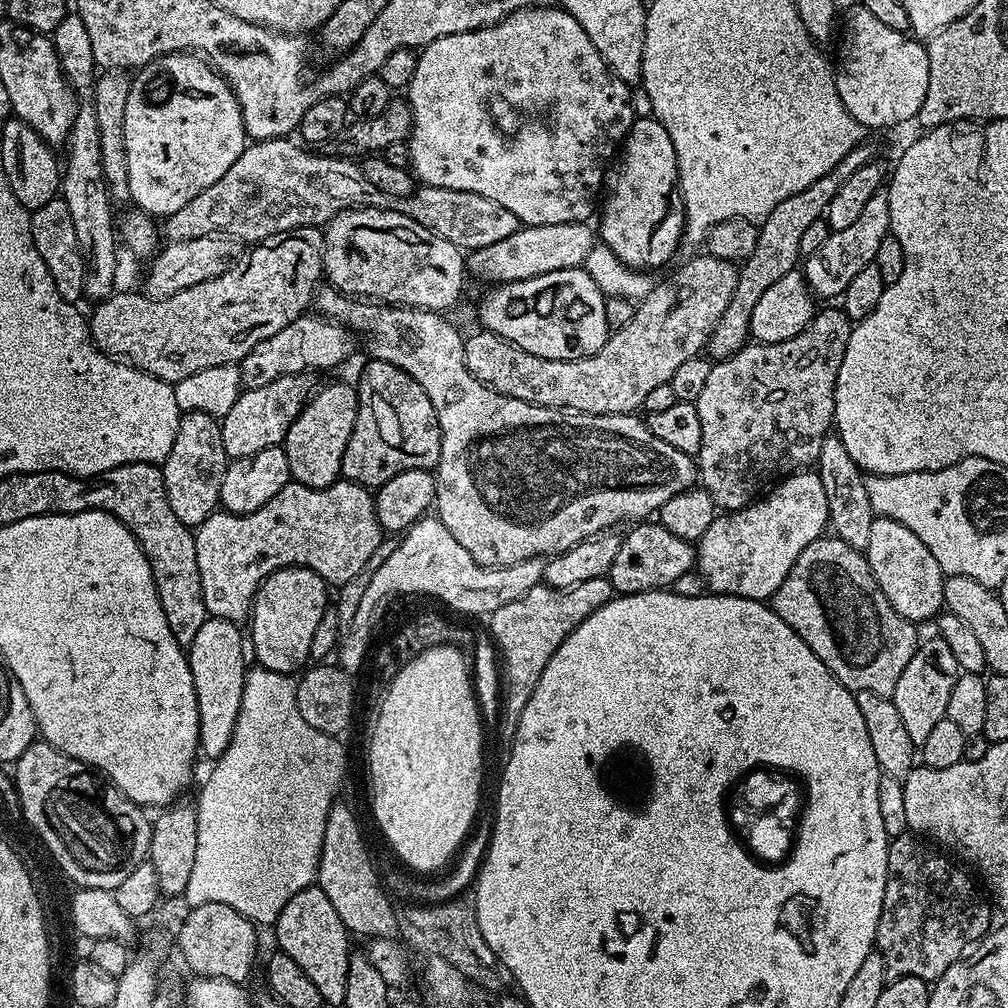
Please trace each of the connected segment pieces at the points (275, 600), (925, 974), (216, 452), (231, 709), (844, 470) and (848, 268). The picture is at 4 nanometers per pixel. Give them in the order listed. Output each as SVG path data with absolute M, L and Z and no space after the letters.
M283 568L260 583L250 613L250 648L256 651L255 663L259 667L292 674L295 668L303 669L309 663L314 629L318 627L318 622L322 622L322 614L330 608L328 591L330 588L326 581L309 568Z
M911 831L888 842L888 885L875 947L884 955L884 966L892 978L913 976L939 981L953 962L988 935L994 924L991 906L959 868L961 865L943 851L927 846L932 847Z
M185 412L178 422L178 434L174 434L174 446L162 461L164 485L170 502L170 510L189 526L201 524L210 513L217 511L222 490L222 478L230 461L222 446L220 420L202 412Z
M209 617L206 622L202 624L201 629L197 631L197 635L194 638L191 644L187 645L186 655L188 657L188 665L190 666L191 677L194 679L194 688L195 688L195 696L196 701L198 702L198 710L199 710L199 742L201 753L204 753L210 757L210 760L219 759L221 754L223 754L226 750L226 746L232 741L234 726L237 722L237 714L238 710L241 708L241 698L242 698L242 690L245 686L245 675L246 675L246 663L244 664L244 648L246 652L246 644L242 642L242 636L238 630L239 625L235 621L226 620L226 619L218 619L216 617Z
M835 434L824 437L822 450L818 454L814 468L819 472L822 486L826 490L828 523L831 531L851 548L863 550L866 542L870 542L870 526L874 519L865 473L856 465L854 458L846 454L846 446Z
M881 190L866 202L862 214L858 214L858 219L846 230L837 232L829 231L826 242L814 250L814 254L806 257L802 264L802 271L805 280L808 281L809 288L817 297L836 296L843 297L846 286L850 286L850 281L858 275L861 270L866 270L866 266L874 263L878 254L878 245L882 243L882 238L890 234L890 206L888 205L888 193Z

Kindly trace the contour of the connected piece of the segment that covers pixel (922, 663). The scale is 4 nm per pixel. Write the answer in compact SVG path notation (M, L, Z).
M939 638L928 640L925 644L923 641L917 647L914 658L910 658L906 670L902 670L902 678L898 678L898 686L894 686L890 699L898 708L899 717L916 746L926 742L934 726L946 719L946 702L950 702L950 690L954 690L954 682L960 673L954 654L950 654L950 646Z

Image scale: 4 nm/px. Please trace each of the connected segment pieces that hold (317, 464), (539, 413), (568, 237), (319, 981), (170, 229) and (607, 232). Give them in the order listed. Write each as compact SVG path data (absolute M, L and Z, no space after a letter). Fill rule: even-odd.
M328 384L319 392L320 389L304 405L298 418L294 418L282 445L290 466L291 479L308 488L328 488L341 479L342 454L346 454L346 442L350 442L350 434L354 430L354 422L358 414L358 402L360 401L357 389L353 385L351 388L348 384Z
M328 286L317 291L314 297L314 304L325 317L335 318L337 321L343 322L349 329L361 328L364 332L376 332L376 336L380 340L376 340L372 344L371 355L378 360L384 360L387 364L398 366L406 374L410 374L410 378L414 378L414 382L418 382L418 386L422 386L422 390L426 390L426 394L430 398L430 402L436 411L438 418L438 426L440 427L440 460L434 469L436 478L436 499L434 501L435 515L444 523L446 530L450 530L450 534L454 534L454 538L458 538L458 543L466 549L466 554L470 554L470 558L474 558L474 562L482 568L499 568L510 564L517 564L523 560L534 560L537 558L551 558L570 550L578 542L588 540L591 536L599 536L605 530L612 530L615 524L620 524L623 520L634 518L640 520L648 518L651 514L659 513L660 508L670 498L674 498L678 494L689 491L697 483L698 468L694 463L693 457L682 454L682 450L674 450L674 446L666 446L666 442L662 442L662 438L654 438L654 434L648 428L647 423L643 419L639 420L639 415L625 414L623 416L585 416L582 412L570 412L558 408L540 408L536 404L527 404L518 398L510 398L498 394L494 390L490 390L482 382L478 382L470 374L470 370L464 361L464 341L465 337L460 336L460 332L445 317L438 312L430 312L426 308L405 308L403 306L384 306L379 312L376 307L368 302L353 302L349 297L339 293L335 288Z
M558 222L554 226L521 226L510 238L494 242L494 246L471 249L466 256L466 268L488 286L518 282L526 278L538 278L538 274L550 274L554 270L578 268L583 265L594 243L594 232L587 223Z
M318 886L303 888L282 906L282 914L278 914L274 925L276 945L299 966L314 986L318 986L318 994L322 994L325 1005L343 1005L346 998L346 974L350 966L350 949L348 927L338 918L338 910L334 910L334 902L326 898L326 894Z
M281 138L249 143L234 166L230 166L214 186L206 186L198 198L190 198L182 210L163 221L163 235L174 241L219 234L251 246L295 228L327 225L339 212L349 208L377 207L376 188L370 186L363 175L352 176L352 168L348 165L351 163L347 159L311 156L303 152L308 150L299 143L292 142Z
M636 118L628 127L624 143L606 176L606 187L602 192L602 211L599 216L599 239L627 268L660 268L675 254L676 247L680 244L680 235L685 235L686 232L684 200L680 197L678 158L674 142L670 142L670 134L666 134L666 126L659 124L655 118Z

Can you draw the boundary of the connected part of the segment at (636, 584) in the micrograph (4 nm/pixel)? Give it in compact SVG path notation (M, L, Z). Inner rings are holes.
M640 522L628 533L623 533L618 554L610 566L607 577L617 593L629 596L639 592L658 592L671 589L689 571L693 571L696 562L695 547L689 541L670 534L658 522Z

